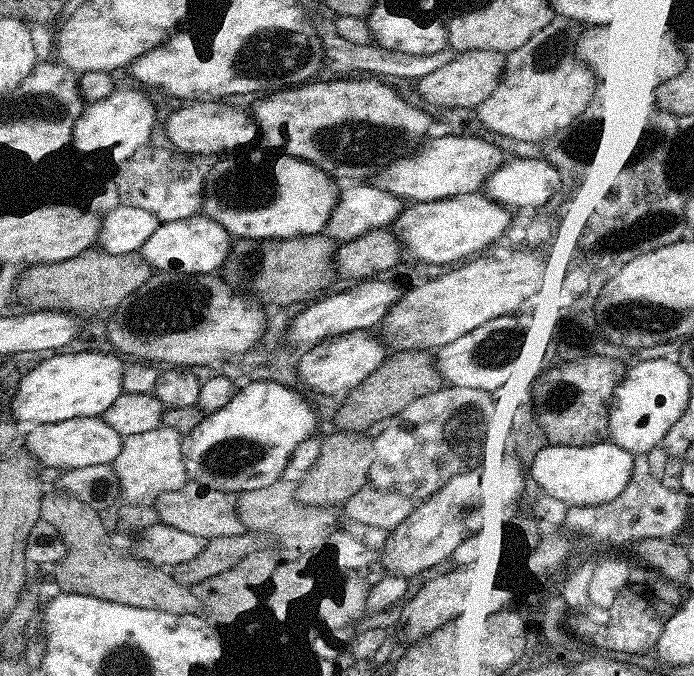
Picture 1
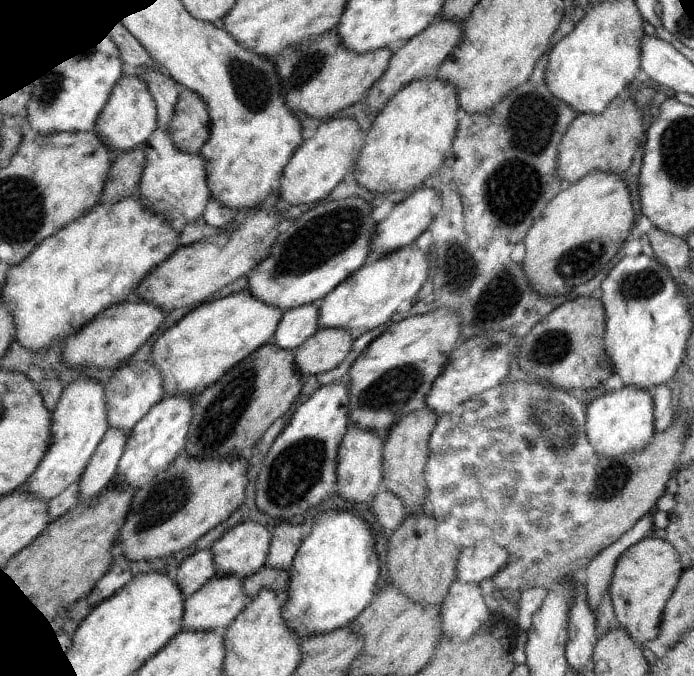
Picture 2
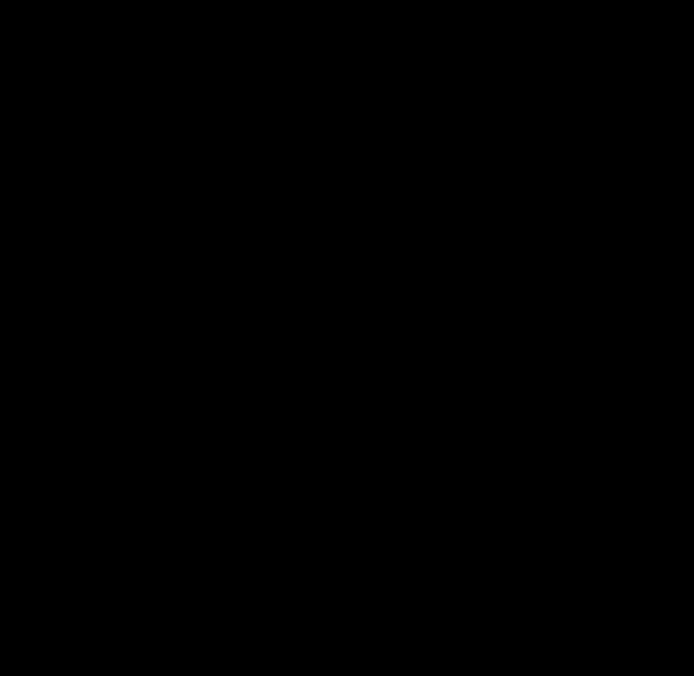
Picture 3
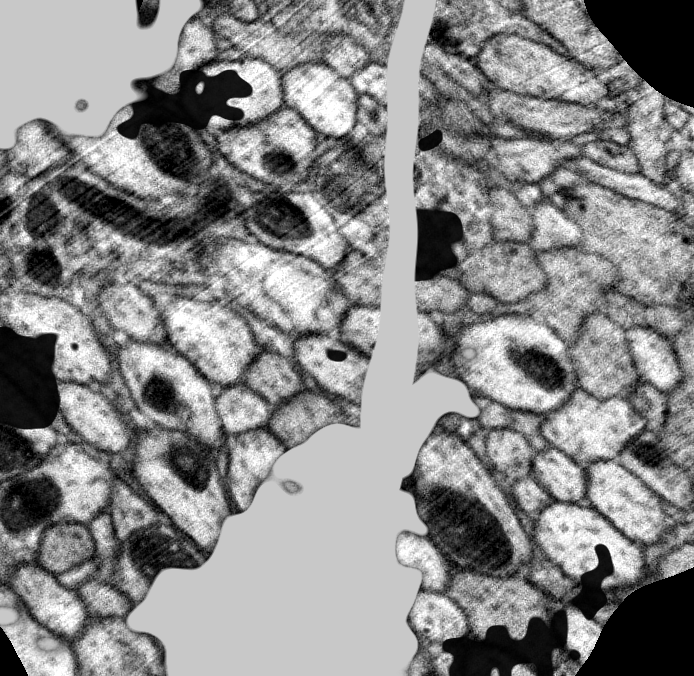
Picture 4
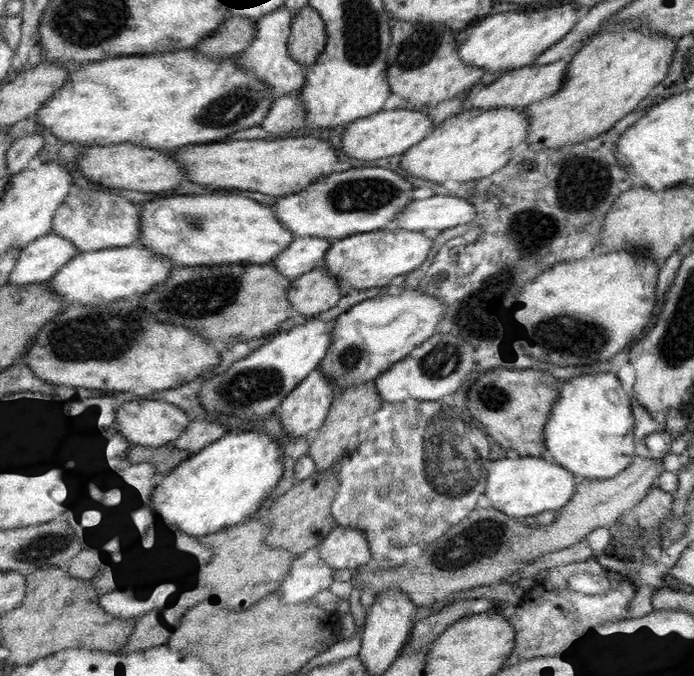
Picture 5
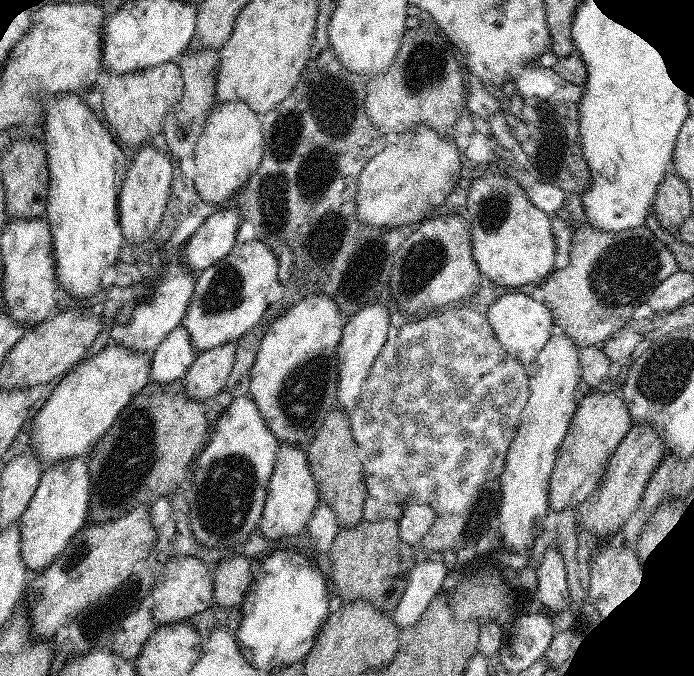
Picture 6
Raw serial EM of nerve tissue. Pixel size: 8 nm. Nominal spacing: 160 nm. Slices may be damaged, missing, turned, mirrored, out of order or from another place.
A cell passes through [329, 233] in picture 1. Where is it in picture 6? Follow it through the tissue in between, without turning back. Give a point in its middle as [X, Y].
[173, 358]

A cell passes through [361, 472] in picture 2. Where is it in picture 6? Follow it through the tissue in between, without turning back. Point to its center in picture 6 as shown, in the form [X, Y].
[293, 495]

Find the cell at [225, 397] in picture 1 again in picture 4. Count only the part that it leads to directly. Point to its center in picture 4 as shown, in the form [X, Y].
[489, 413]

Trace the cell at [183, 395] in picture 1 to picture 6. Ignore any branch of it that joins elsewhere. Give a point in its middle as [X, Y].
[188, 587]

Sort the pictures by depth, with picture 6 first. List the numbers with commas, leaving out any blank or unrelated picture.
6, 2, 5, 4, 1

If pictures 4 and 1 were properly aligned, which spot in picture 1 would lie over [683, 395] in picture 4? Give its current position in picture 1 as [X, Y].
[100, 552]

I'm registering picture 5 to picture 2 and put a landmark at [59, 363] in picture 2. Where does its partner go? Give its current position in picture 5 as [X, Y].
[23, 163]

